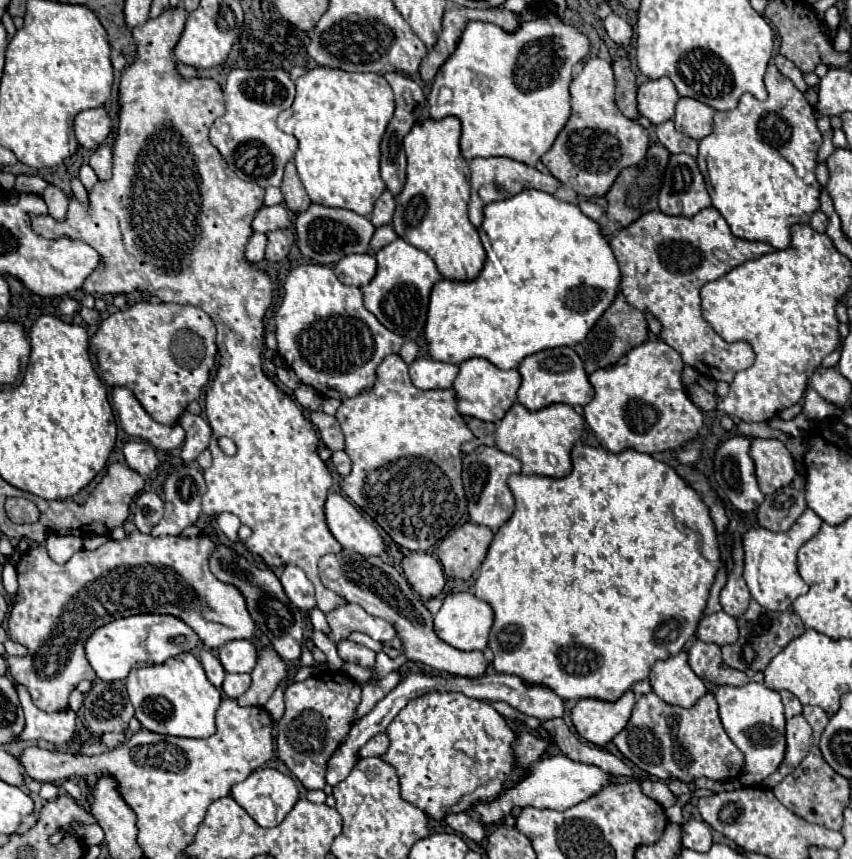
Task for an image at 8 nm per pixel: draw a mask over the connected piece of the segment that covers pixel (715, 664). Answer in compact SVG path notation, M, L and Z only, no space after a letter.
M693 642L689 648L689 666L701 678L707 678L715 685L743 686L750 681L763 682L764 674L756 672L756 676L749 678L747 674L730 667L721 666L721 648L717 644L707 642Z

